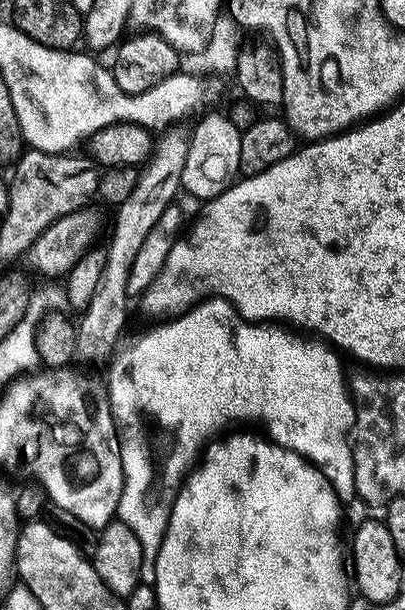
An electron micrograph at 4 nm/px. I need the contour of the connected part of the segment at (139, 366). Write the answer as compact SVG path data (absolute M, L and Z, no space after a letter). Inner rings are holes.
M214 296L196 302L190 309L165 321L171 322L147 331L125 348L123 346L111 358L111 371L105 374L123 469L123 491L117 518L136 533L144 563L154 564L157 560L159 545L167 531L171 509L183 479L196 465L205 443L226 431L230 422L260 418L288 450L296 450L318 466L335 489L340 503L356 501L355 404L348 379L343 379L340 355L334 349L319 340L302 342L298 333L275 324L249 322L223 298Z

